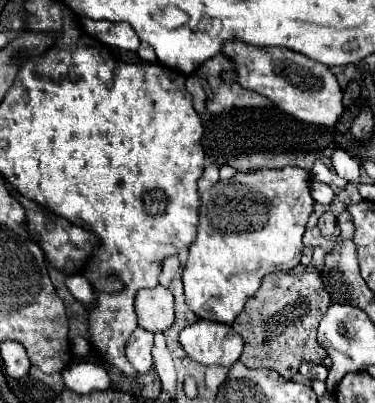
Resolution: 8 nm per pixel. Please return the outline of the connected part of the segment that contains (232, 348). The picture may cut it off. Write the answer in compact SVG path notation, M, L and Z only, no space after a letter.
M199 319L195 325L183 329L179 341L185 353L203 365L219 363L231 367L243 351L243 337L235 333L231 325L207 319Z

